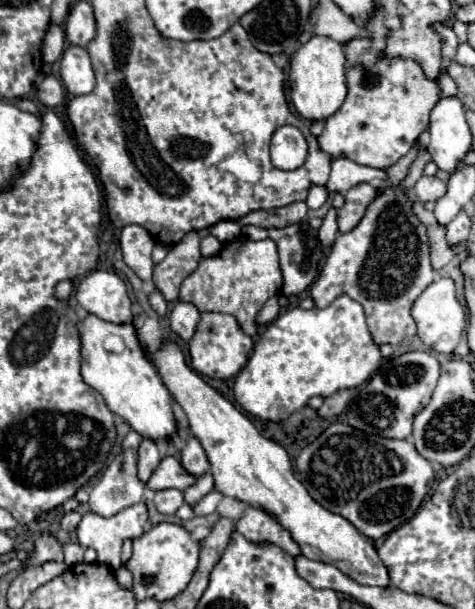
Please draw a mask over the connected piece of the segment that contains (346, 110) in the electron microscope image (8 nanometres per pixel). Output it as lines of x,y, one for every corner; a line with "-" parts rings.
354,37
342,45
346,53
348,97
326,121
318,145
330,159
346,157
360,165
386,169
404,157
428,129
428,115
442,95
440,85
428,79
414,59
388,57
372,51
370,37

